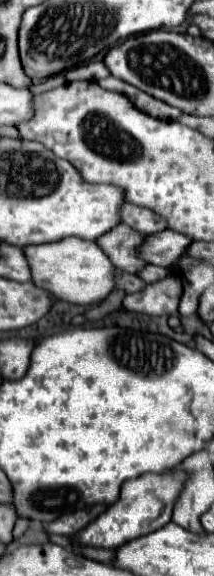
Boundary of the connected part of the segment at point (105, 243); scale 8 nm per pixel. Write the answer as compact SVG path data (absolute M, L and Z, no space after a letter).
M121 223L117 229L105 233L105 237L99 237L97 245L109 253L109 259L115 267L121 267L127 273L135 273L145 267L145 263L137 257L137 247L143 243L143 239L145 237L139 231Z

